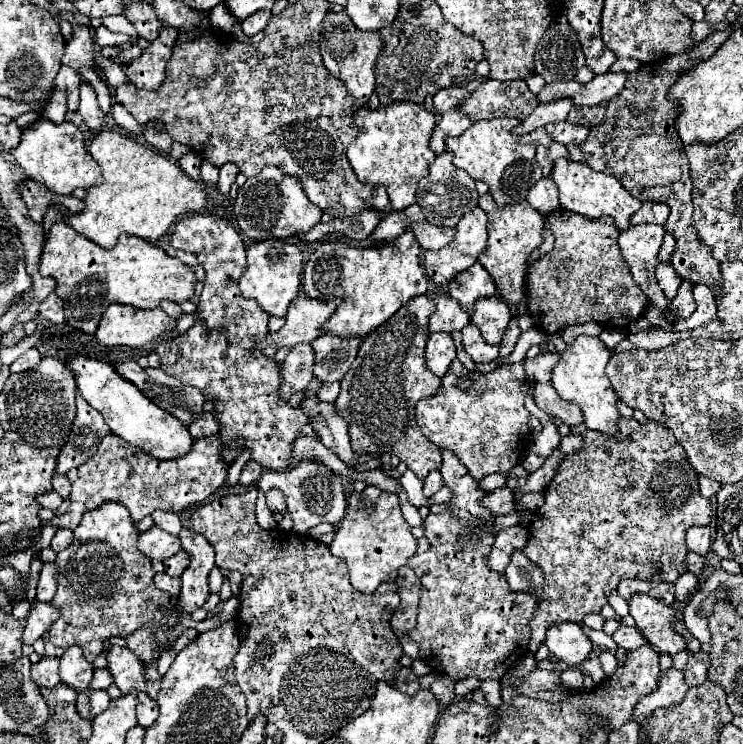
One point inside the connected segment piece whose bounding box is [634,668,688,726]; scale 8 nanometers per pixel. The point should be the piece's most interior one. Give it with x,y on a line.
671,688

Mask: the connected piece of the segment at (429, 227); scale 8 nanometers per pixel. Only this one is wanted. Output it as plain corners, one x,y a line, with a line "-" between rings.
422,213
420,220
408,220
404,218
404,226
402,232
407,228
411,228
418,240
418,244
424,250
440,250
446,244
450,244
452,236
454,236
454,228
442,228
442,226
434,226
430,222
426,222
426,218

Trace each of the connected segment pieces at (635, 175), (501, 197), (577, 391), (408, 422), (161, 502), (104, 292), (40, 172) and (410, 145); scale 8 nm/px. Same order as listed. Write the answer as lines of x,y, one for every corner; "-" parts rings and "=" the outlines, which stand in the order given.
694,66
678,72
632,72
626,80
630,84
624,86
618,98
608,102
606,118
590,130
590,138
580,148
586,156
586,164
592,170
612,174
640,202
664,202
670,206
670,228
666,228
666,232
676,238
676,248
672,252
674,270
682,280
706,284
718,296
716,284
720,284
722,278
718,260
698,238
692,224
692,180
688,174
684,144
676,132
676,118
682,108
678,102
668,98
674,82
692,68
=
516,118
480,120
474,122
460,138
446,138
446,150
452,152
454,166
466,170
476,182
486,182
498,206
516,204
528,196
528,190
542,178
542,170
536,162
536,148
552,144
544,128
524,136
512,136
510,130
518,124
520,122
=
578,336
574,344
568,344
566,352
560,354
562,360
556,364
552,374
552,384
558,390
558,394
568,400
576,402
584,412
584,424
590,430
606,434
610,440
618,440
620,436
620,412
618,412
618,396
606,376
606,364
610,360
610,350
606,344
596,336
=
428,296
412,298
378,330
370,332
360,344
350,370
340,380
340,396
334,402
336,410
350,424
350,438
356,454
390,452
420,480
442,466
442,450
424,438
416,424
416,402
434,396
440,386
440,378
430,374
424,362
424,346
430,334
428,318
434,308
436,304
=
110,434
100,442
98,452
78,468
78,480
72,482
68,512
62,516
54,516
52,520
48,520
48,524
56,528
74,530
80,524
84,512
96,510
104,502
124,504
136,524
144,516
150,516
154,510
182,512
186,506
206,500
224,484
230,462
224,460
222,448
224,444
216,434
210,438
194,440
192,450
182,458
156,460
148,454
138,452
136,446
130,446
116,434
=
56,222
52,230
48,230
42,256
40,274
56,280
56,294
60,298
70,298
64,300
66,322
86,334
96,332
98,322
110,304
152,310
158,308
162,300
182,304
194,296
194,268
168,256
160,246
132,234
122,234
118,244
112,250
106,250
78,234
66,222
=
46,118
36,120
26,130
22,130
22,140
18,148
12,150
16,162
24,168
28,178
36,182
44,182
46,188
54,190
56,194
72,194
74,188
96,186
102,182
100,166
90,158
82,132
72,122
54,124
=
392,102
390,106
380,106
376,110
358,110
354,124
362,130
356,140
348,146
348,162
356,174
356,178
362,184
372,186
384,186
390,198
390,204
394,210
404,210
416,202
416,188
420,178
426,176
428,164
436,158
436,154
430,150
430,138
436,124
434,112
424,110
422,104
410,104
410,102

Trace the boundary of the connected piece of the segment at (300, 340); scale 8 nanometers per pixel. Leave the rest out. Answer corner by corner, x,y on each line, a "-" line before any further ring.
296,296
286,314
286,322
278,332
272,332
266,336
260,348
272,346
272,348
292,348
294,344
310,344
318,336
322,336
322,326
326,318
334,312
334,306
338,306
336,300
330,302
314,302
312,298

